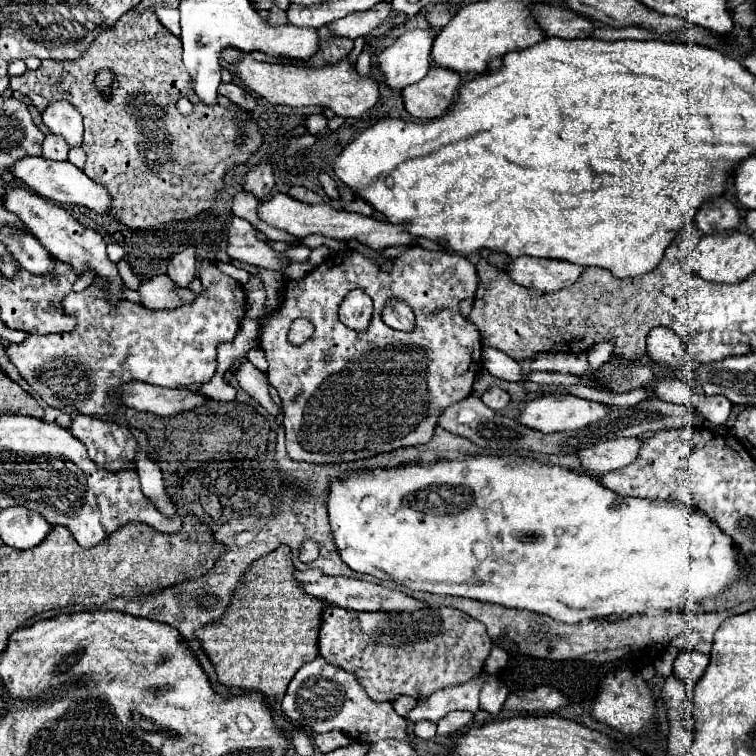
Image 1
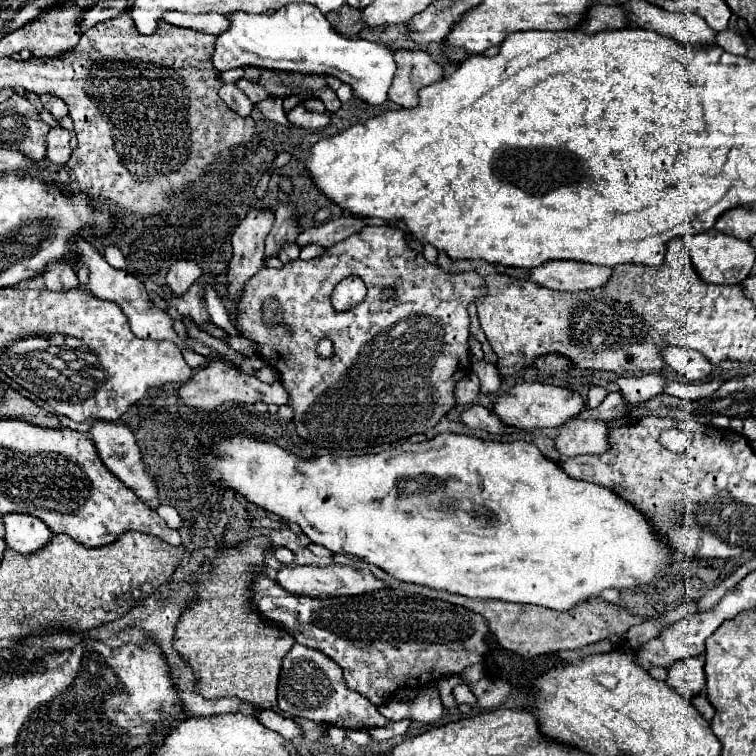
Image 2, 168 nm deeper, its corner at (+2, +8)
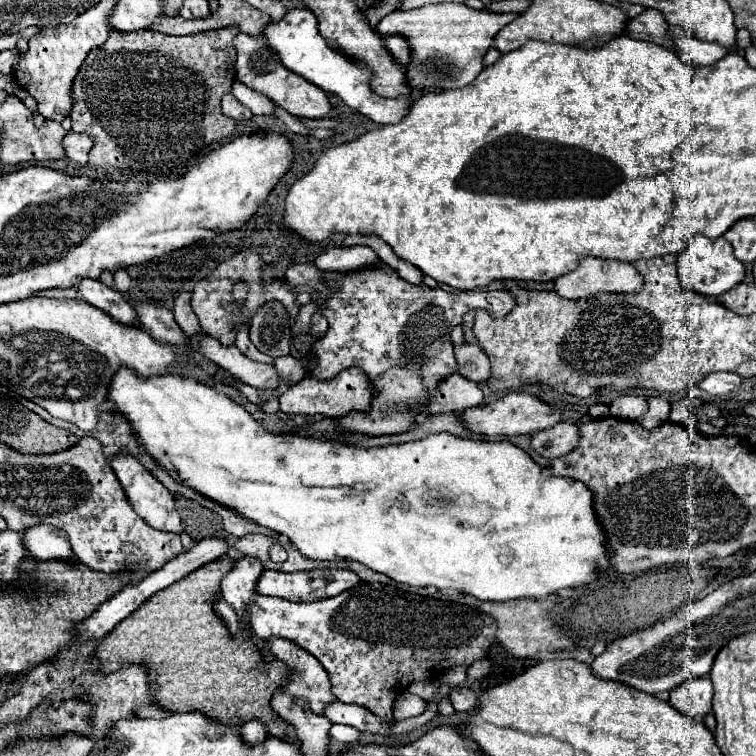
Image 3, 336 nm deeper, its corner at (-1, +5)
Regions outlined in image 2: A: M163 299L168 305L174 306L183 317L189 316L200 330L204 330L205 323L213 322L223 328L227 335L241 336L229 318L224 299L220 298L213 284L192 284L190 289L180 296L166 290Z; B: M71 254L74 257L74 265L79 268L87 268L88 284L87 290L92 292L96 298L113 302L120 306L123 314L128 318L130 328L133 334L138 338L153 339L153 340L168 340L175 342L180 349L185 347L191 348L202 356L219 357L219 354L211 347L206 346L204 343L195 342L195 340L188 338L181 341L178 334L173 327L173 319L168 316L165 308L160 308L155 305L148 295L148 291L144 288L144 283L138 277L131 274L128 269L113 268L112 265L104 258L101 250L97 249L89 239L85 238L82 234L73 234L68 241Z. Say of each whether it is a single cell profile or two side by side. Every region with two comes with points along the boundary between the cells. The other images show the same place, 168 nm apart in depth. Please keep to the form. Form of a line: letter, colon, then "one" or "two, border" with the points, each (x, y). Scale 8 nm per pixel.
A: two, border (205, 284), (204, 300), (210, 321)
B: one

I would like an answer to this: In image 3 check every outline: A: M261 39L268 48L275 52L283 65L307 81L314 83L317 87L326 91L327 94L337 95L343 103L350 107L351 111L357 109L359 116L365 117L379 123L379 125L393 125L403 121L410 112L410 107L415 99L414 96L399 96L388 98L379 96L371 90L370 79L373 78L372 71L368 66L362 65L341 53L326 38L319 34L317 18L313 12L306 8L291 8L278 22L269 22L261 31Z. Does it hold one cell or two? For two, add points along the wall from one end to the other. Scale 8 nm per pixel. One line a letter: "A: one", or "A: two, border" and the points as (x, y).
A: one

